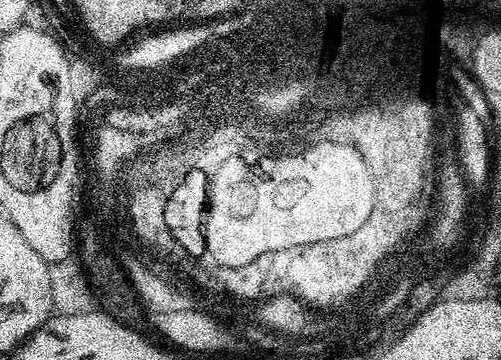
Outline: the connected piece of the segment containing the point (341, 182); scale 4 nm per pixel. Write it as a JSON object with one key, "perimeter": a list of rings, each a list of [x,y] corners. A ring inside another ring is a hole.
{"perimeter":[[[316,142],[307,145],[301,152],[303,154],[282,154],[271,162],[262,162],[259,166],[245,166],[240,157],[234,156],[230,163],[220,163],[216,168],[216,177],[212,180],[212,196],[205,207],[205,235],[207,255],[218,261],[219,267],[236,267],[242,264],[250,264],[261,253],[277,252],[282,248],[292,245],[308,245],[314,241],[335,240],[336,237],[348,236],[355,232],[360,224],[368,220],[369,212],[374,204],[373,174],[365,163],[364,156],[356,147],[336,142]]]}

